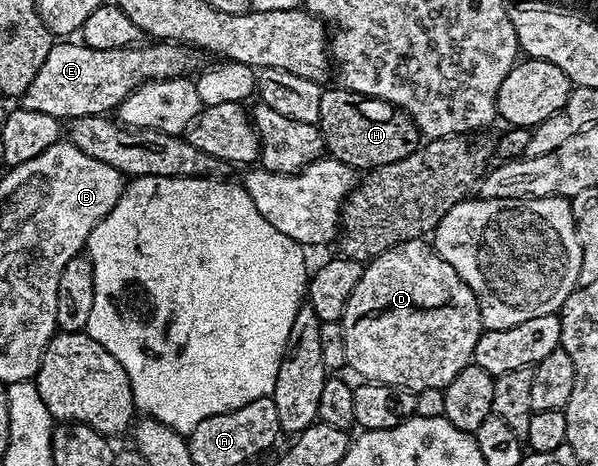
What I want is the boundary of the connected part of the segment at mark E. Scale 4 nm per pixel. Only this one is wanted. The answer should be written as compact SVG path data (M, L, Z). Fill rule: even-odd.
M59 40L48 51L48 59L36 71L28 91L20 98L21 108L28 111L44 111L59 119L97 117L117 110L128 95L149 81L163 81L169 77L189 74L191 50L181 43L158 41L139 43L126 49L96 51L92 47L73 40Z

